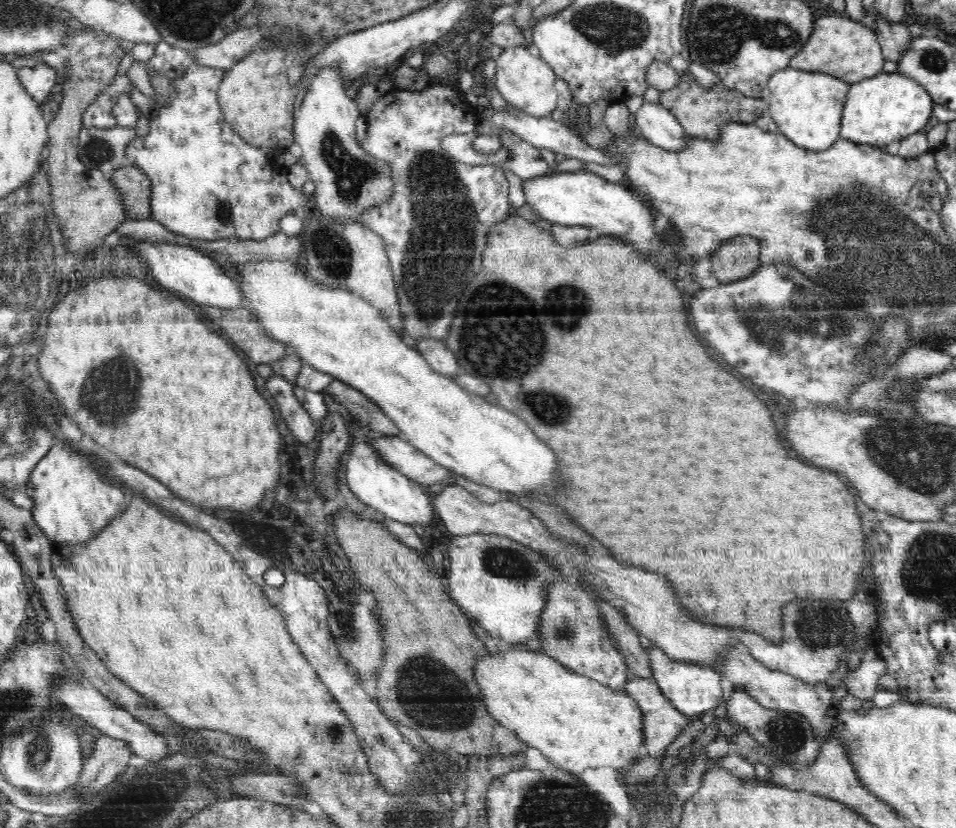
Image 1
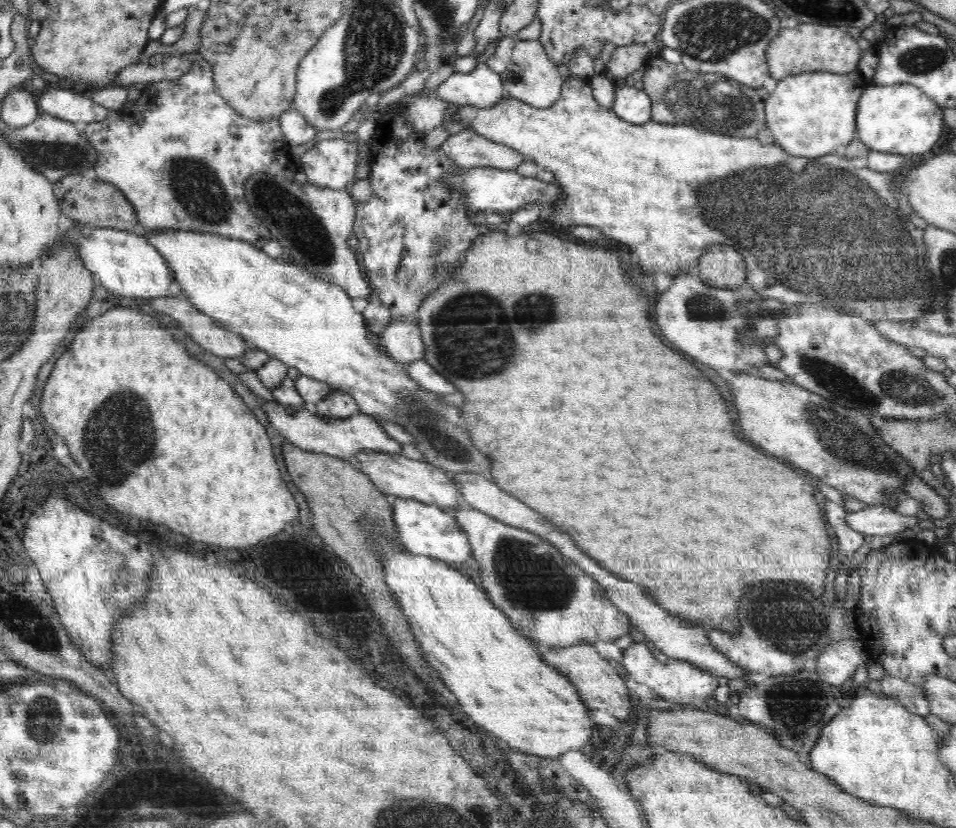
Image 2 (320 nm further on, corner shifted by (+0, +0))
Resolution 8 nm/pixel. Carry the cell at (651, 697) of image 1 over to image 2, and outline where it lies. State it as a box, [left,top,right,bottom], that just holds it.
[540,643,630,720]

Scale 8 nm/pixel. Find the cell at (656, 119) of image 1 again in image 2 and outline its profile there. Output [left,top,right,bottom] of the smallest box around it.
[611,83,652,125]

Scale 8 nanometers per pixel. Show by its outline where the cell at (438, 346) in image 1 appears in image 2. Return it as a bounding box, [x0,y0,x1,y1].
[380,318,424,363]

